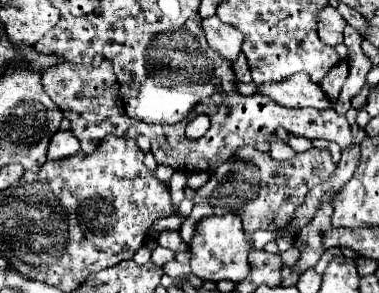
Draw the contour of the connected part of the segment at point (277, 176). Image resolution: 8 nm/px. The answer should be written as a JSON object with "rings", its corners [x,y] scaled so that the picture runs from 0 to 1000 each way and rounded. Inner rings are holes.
{"rings":[[[818,505],[807,519],[776,526],[776,539],[765,546],[723,546],[712,519],[686,519],[686,512],[675,512],[675,532],[660,532],[654,519],[617,526],[554,594],[554,614],[533,642],[517,648],[507,676],[512,717],[475,771],[475,805],[491,826],[491,840],[501,840],[512,785],[533,744],[565,737],[570,724],[628,730],[639,744],[639,765],[654,805],[649,812],[654,840],[670,846],[665,799],[675,785],[723,792],[723,785],[760,778],[760,765],[781,737],[781,717],[802,696],[813,648],[828,628],[844,628],[860,608],[871,608],[887,587],[887,573],[892,567],[860,505],[855,512]],[[580,662],[596,662],[596,676]]]}

